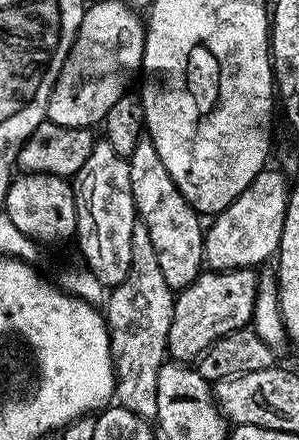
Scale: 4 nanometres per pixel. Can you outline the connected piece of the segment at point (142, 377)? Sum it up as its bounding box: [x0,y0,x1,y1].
[104,220,175,420]

